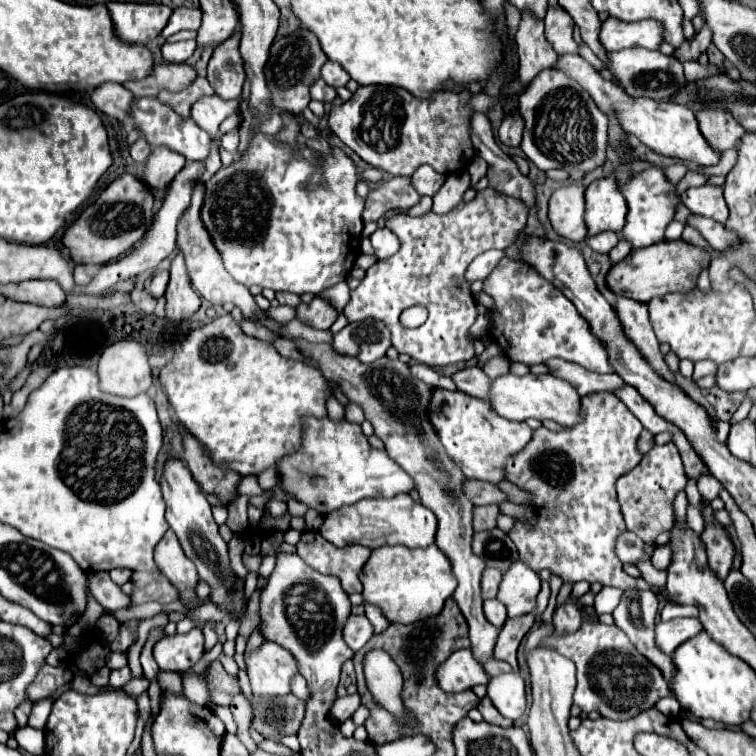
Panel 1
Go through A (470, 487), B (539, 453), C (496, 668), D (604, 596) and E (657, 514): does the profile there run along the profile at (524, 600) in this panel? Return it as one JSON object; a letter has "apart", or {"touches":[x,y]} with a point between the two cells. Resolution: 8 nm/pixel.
{"A":"apart","B":{"touches":[528,565]},"C":"apart","D":"apart","E":"apart"}

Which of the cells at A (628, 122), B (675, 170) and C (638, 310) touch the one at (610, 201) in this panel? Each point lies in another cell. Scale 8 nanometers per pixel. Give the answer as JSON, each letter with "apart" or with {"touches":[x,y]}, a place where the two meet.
{"A":"apart","B":"apart","C":"apart"}

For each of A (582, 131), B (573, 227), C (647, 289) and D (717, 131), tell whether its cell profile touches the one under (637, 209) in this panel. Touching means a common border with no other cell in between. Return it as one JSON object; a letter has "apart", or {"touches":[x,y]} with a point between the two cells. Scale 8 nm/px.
{"A":"apart","B":"apart","C":{"touches":[648,245]},"D":"apart"}

